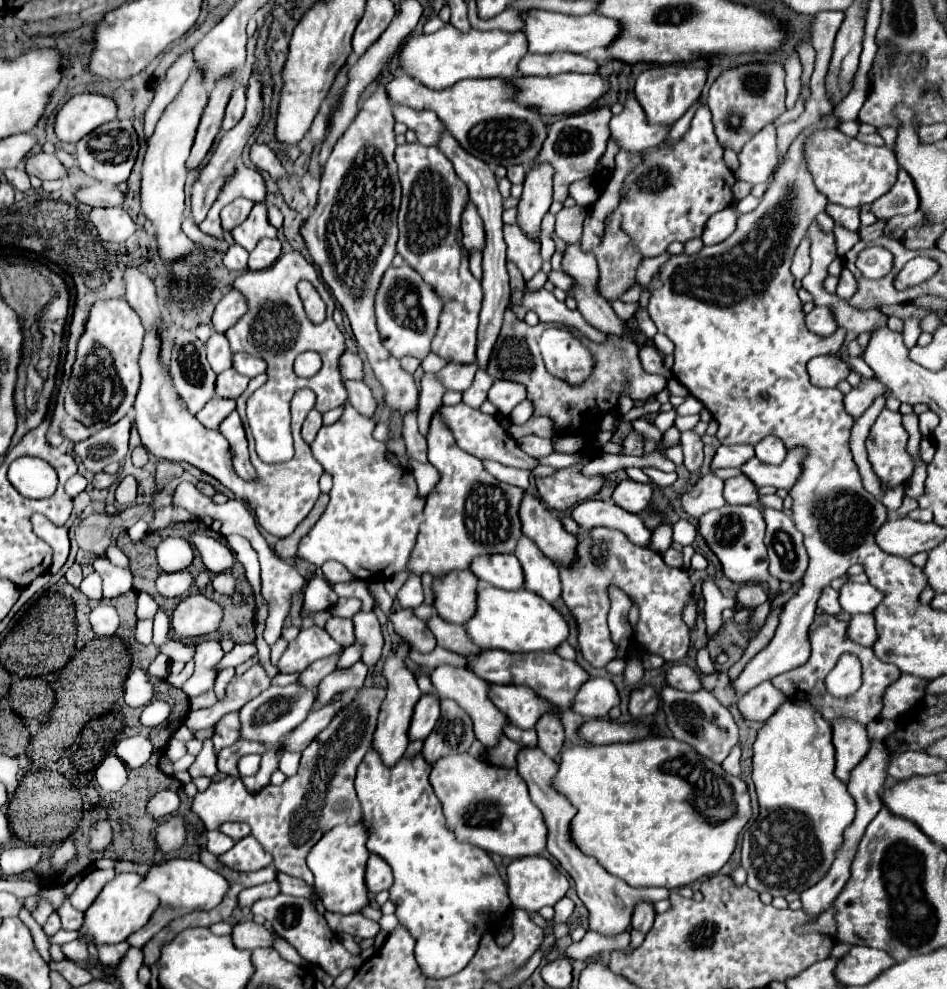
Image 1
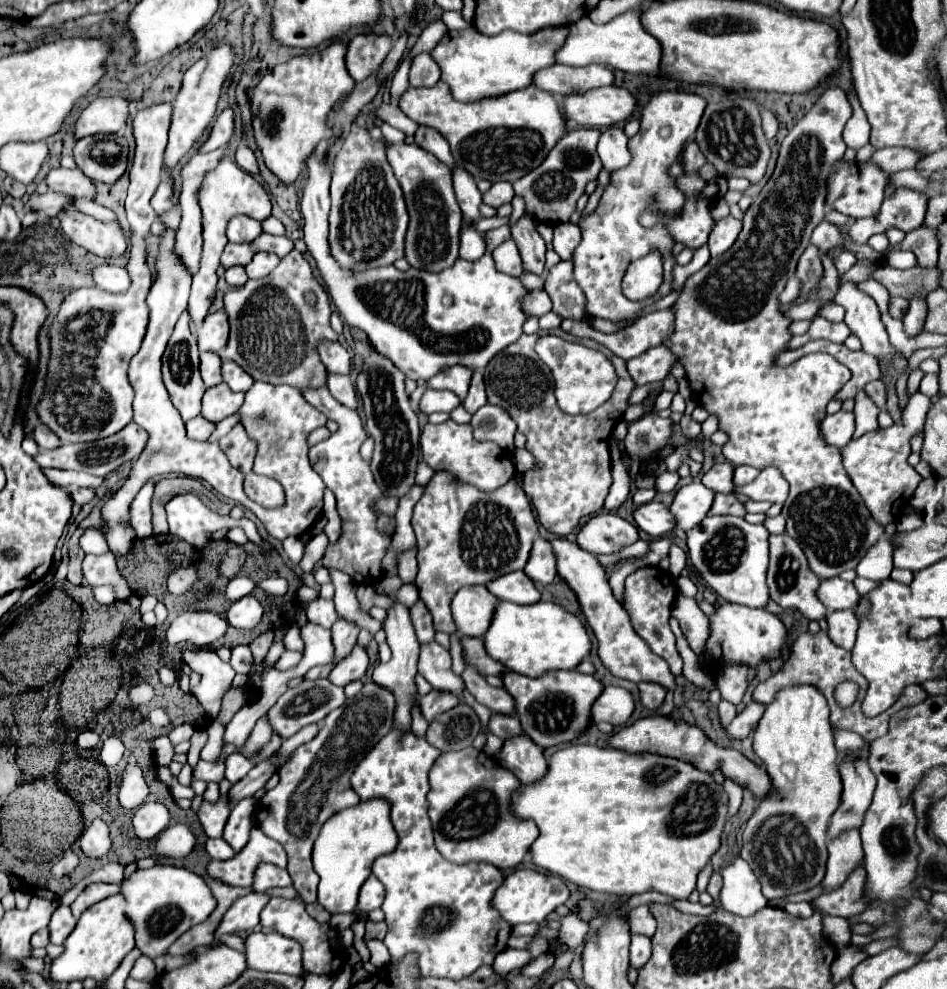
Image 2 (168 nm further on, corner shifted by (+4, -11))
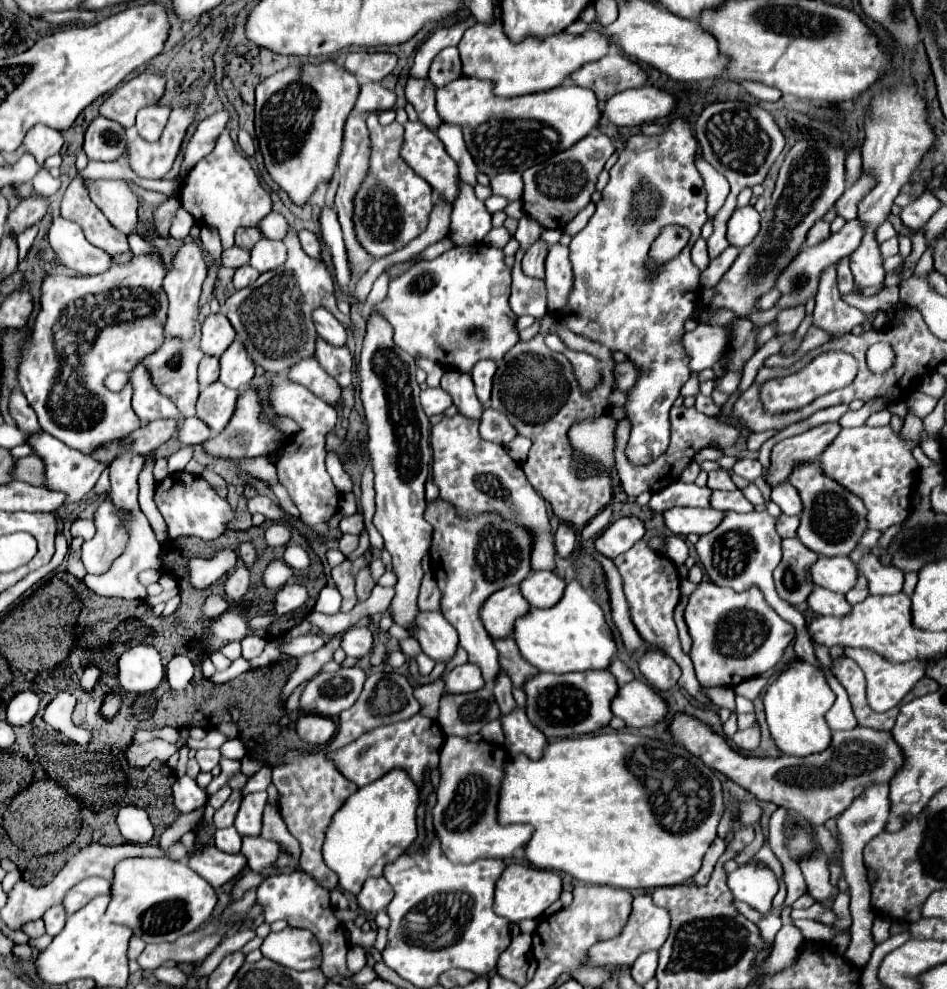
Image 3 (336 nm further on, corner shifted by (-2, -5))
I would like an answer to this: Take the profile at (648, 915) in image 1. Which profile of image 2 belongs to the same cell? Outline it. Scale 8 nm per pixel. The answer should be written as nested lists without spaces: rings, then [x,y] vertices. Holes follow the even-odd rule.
[[[634,935],[630,945],[630,965],[634,969],[640,969],[650,959],[650,939],[644,935]]]

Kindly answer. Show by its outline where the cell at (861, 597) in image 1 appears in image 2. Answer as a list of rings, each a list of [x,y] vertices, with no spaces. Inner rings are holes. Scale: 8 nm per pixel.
[[[832,577],[832,579],[820,581],[818,599],[824,603],[828,611],[854,609],[854,603],[858,603],[858,591],[854,583],[842,581],[840,577]]]

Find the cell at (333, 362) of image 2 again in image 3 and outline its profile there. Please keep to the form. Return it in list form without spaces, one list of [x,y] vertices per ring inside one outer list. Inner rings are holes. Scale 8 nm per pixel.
[[[314,309],[312,317],[314,317],[316,331],[320,337],[324,337],[324,341],[336,347],[346,345],[346,329],[332,317],[332,313],[328,313],[326,309]]]

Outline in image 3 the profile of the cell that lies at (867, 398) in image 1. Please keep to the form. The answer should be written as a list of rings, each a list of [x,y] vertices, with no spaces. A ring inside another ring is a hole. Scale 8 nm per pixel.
[[[822,423],[800,435],[794,435],[794,437],[788,437],[776,443],[772,449],[772,457],[770,457],[768,483],[774,485],[778,481],[780,483],[786,481],[790,469],[796,463],[816,461],[820,453],[826,449],[826,445],[836,439],[840,429],[842,429],[840,423]]]

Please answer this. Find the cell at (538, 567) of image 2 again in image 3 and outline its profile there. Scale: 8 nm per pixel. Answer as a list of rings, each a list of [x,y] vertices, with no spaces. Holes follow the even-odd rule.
[[[560,525],[558,531],[554,533],[554,549],[558,557],[570,557],[570,553],[576,547],[576,533],[570,525]]]

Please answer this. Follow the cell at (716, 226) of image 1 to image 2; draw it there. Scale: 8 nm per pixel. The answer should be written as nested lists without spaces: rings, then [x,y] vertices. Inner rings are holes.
[[[732,215],[716,221],[716,225],[714,225],[712,233],[710,233],[710,239],[708,239],[712,257],[724,255],[732,247],[732,243],[738,239],[740,231],[742,231],[742,221],[734,219]]]

